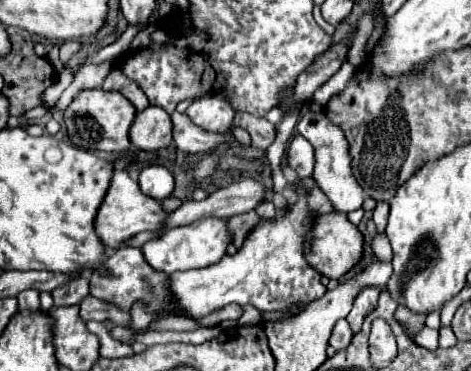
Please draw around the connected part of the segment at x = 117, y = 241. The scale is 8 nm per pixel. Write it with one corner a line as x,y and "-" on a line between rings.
118,169
114,171
114,177
112,177
112,183
110,183
110,189
104,197
104,203
100,205
98,209
98,215
96,215
96,233
100,235
100,239
104,241
104,245
112,251
116,251
120,245
124,245
128,239
136,237
138,233
152,233
154,239
156,237
162,237
164,233
164,227
166,227
166,217
168,213
164,211
162,203
144,195
138,187
138,183
130,177
128,171
124,169

